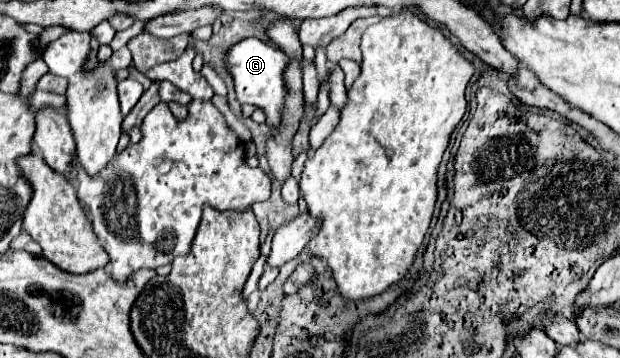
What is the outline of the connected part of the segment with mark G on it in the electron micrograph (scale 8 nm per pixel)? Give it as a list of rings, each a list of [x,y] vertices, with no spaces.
[[[244,39],[236,43],[226,57],[226,65],[234,77],[236,87],[236,99],[238,103],[250,103],[266,113],[266,123],[272,129],[280,127],[282,121],[282,109],[284,109],[284,97],[286,97],[286,81],[284,81],[284,69],[288,67],[288,55],[282,49],[272,47],[270,43],[264,43],[260,39]]]

